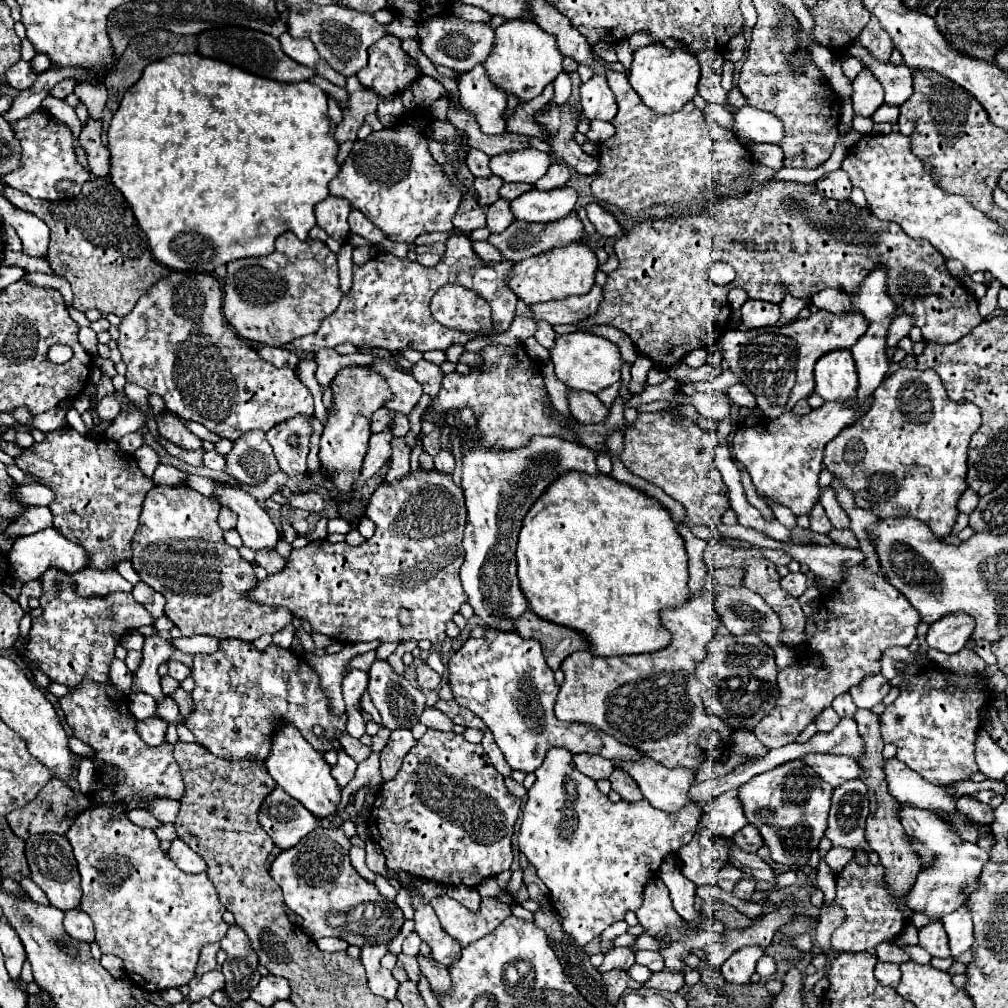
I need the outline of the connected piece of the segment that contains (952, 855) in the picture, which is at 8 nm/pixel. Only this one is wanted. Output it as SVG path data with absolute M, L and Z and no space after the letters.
M900 804L898 818L908 836L914 836L924 846L936 850L934 864L930 868L920 870L906 904L910 906L912 912L922 912L930 918L942 918L944 914L956 910L956 906L960 906L960 902L964 902L968 894L976 890L976 878L980 878L980 870L988 862L988 852L976 844L964 842L944 820L936 818L934 814L928 814L928 810L920 810L910 804Z

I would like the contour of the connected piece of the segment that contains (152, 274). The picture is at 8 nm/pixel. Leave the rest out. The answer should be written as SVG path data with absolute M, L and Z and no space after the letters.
M94 178L84 184L84 190L78 198L64 200L64 202L40 202L28 198L24 192L14 190L10 186L4 186L4 196L20 210L36 214L40 220L44 220L50 228L50 250L48 250L48 264L54 270L54 274L66 278L72 286L74 300L72 306L80 312L96 309L100 310L104 316L106 314L116 314L124 318L126 314L132 312L136 306L138 298L154 286L160 278L170 274L170 268L156 262L156 258L150 252L148 240L142 240L142 230L130 212L130 206L122 192L110 182L110 178Z

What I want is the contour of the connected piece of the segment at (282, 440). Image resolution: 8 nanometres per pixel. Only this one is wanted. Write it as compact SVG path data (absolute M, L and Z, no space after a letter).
M294 418L292 422L282 422L266 432L268 444L274 450L278 466L284 474L296 476L306 472L306 456L310 442L310 422L304 418Z

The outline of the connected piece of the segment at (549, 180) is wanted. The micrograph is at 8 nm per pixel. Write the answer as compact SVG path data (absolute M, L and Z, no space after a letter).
M554 162L554 164L550 164L548 172L534 186L540 190L554 190L558 186L566 186L568 180L570 180L570 168L562 162Z

